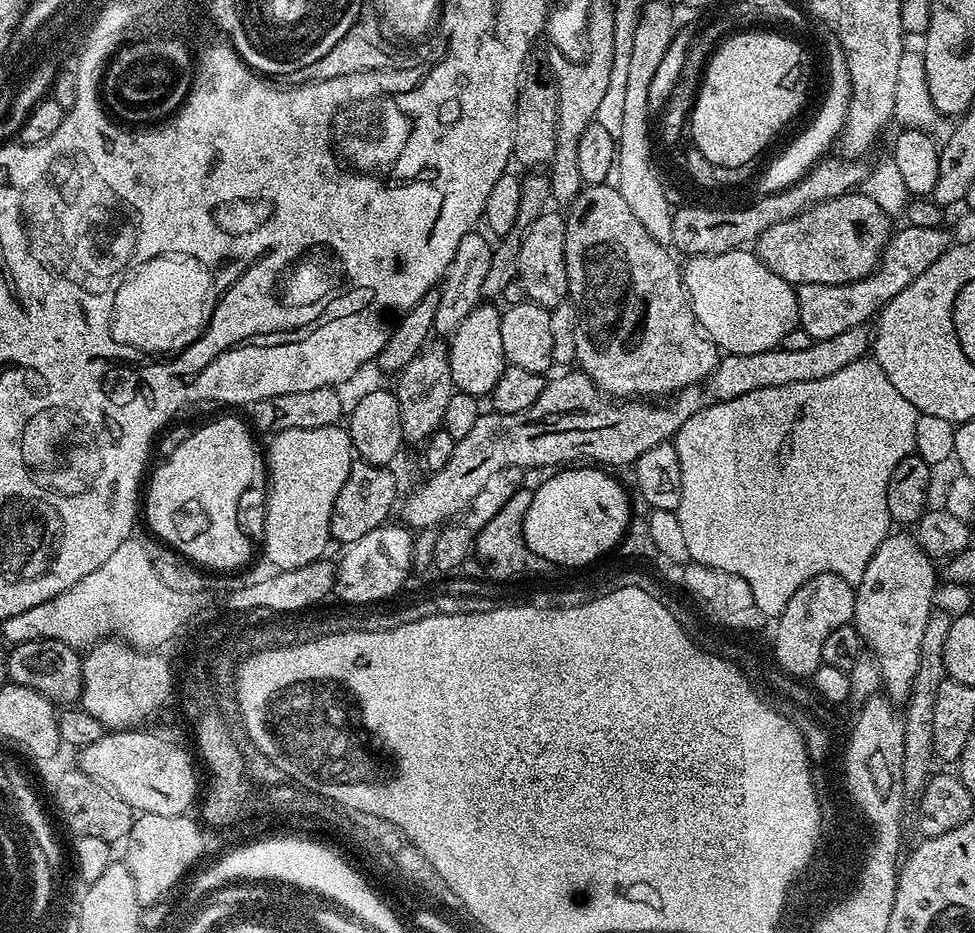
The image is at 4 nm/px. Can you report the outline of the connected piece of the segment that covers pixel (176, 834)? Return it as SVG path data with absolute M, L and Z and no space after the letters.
M156 813L137 815L126 837L127 844L128 849L122 856L122 863L128 868L130 878L134 880L134 888L143 899L158 896L162 901L173 891L172 880L185 879L180 870L190 870L193 867L190 856L199 861L204 852L204 836L200 833L199 823L195 819L184 822L184 814L182 822L180 816L176 822L176 816Z

